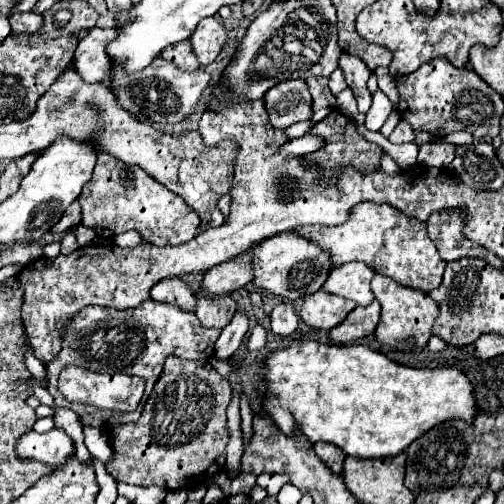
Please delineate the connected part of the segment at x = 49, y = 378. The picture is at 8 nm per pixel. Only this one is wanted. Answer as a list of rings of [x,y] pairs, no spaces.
[[[144,301],[138,305],[138,309],[104,309],[100,305],[92,305],[86,309],[80,309],[72,321],[64,327],[62,333],[62,351],[48,363],[44,365],[46,369],[46,389],[54,397],[56,407],[66,407],[78,413],[80,421],[84,427],[96,427],[102,431],[110,431],[114,425],[120,423],[132,423],[138,421],[142,414],[142,405],[139,404],[134,413],[116,413],[116,411],[104,411],[96,409],[92,405],[78,405],[66,401],[58,387],[58,375],[64,367],[68,365],[84,365],[86,369],[92,369],[96,373],[112,373],[118,367],[118,373],[128,373],[128,375],[138,375],[146,381],[145,395],[150,396],[154,387],[154,375],[152,373],[162,373],[164,359],[168,355],[176,355],[182,359],[210,359],[214,353],[214,341],[218,339],[220,331],[216,329],[206,329],[200,325],[198,317],[192,311],[182,311],[176,305],[168,303],[156,303],[156,301]]]

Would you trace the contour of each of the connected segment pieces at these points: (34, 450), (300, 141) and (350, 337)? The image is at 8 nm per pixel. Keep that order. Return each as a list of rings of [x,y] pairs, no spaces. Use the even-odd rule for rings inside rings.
[[[52,429],[42,435],[36,431],[28,431],[20,435],[16,441],[16,455],[24,459],[36,459],[52,467],[60,465],[72,453],[74,453],[74,443],[60,429]]]
[[[304,135],[304,137],[298,137],[298,139],[290,139],[286,145],[280,147],[280,151],[284,153],[290,153],[290,155],[304,155],[304,153],[310,153],[310,151],[316,151],[320,149],[322,143],[318,137],[314,135]]]
[[[374,299],[370,305],[356,307],[352,313],[348,313],[348,317],[330,331],[330,337],[336,343],[356,341],[360,337],[374,333],[378,319],[380,319],[380,303]]]

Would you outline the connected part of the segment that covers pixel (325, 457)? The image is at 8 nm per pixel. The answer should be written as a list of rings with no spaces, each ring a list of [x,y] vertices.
[[[322,441],[314,445],[314,451],[316,455],[334,471],[334,473],[340,473],[342,471],[342,461],[344,461],[344,453],[342,449],[338,449],[336,445],[324,445]]]

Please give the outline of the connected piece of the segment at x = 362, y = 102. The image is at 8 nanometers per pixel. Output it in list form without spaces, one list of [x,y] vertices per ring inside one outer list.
[[[342,53],[338,61],[340,69],[344,71],[344,77],[354,91],[354,97],[358,101],[358,111],[366,114],[372,104],[372,94],[366,89],[366,81],[372,75],[372,71],[360,61],[360,57],[352,57],[350,53]]]

